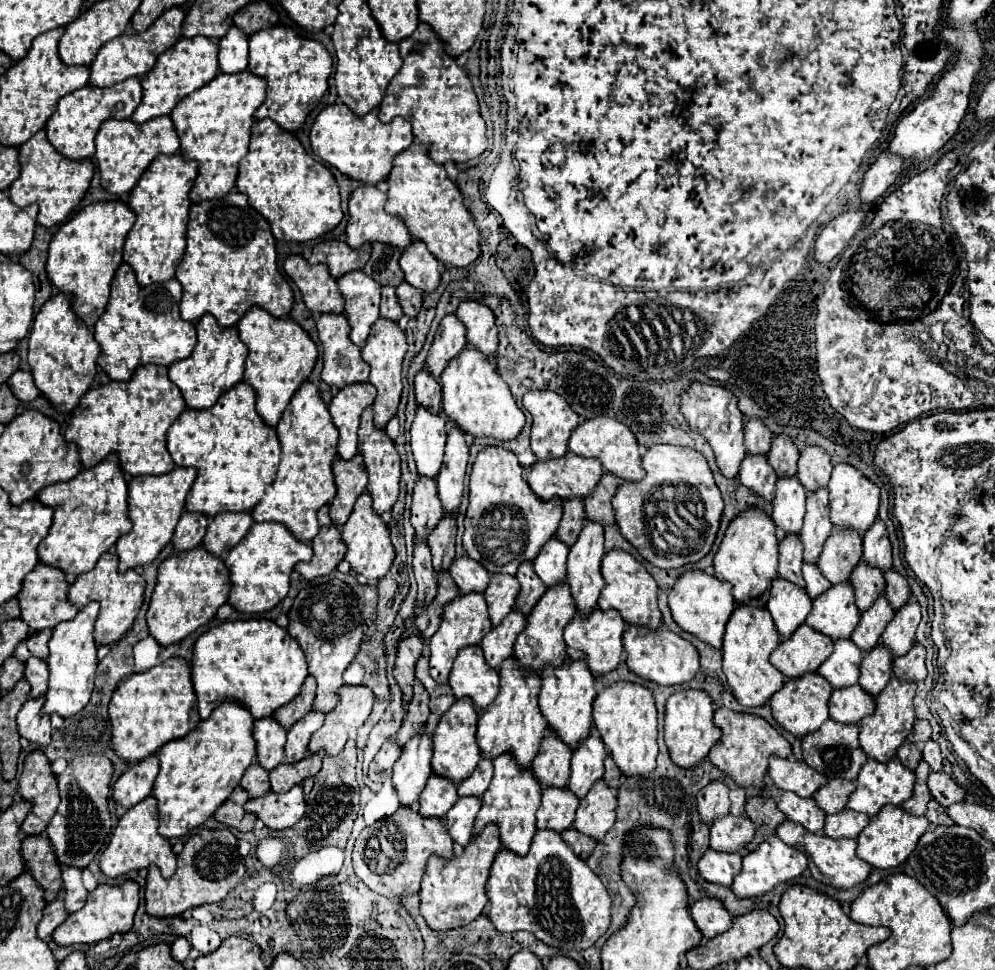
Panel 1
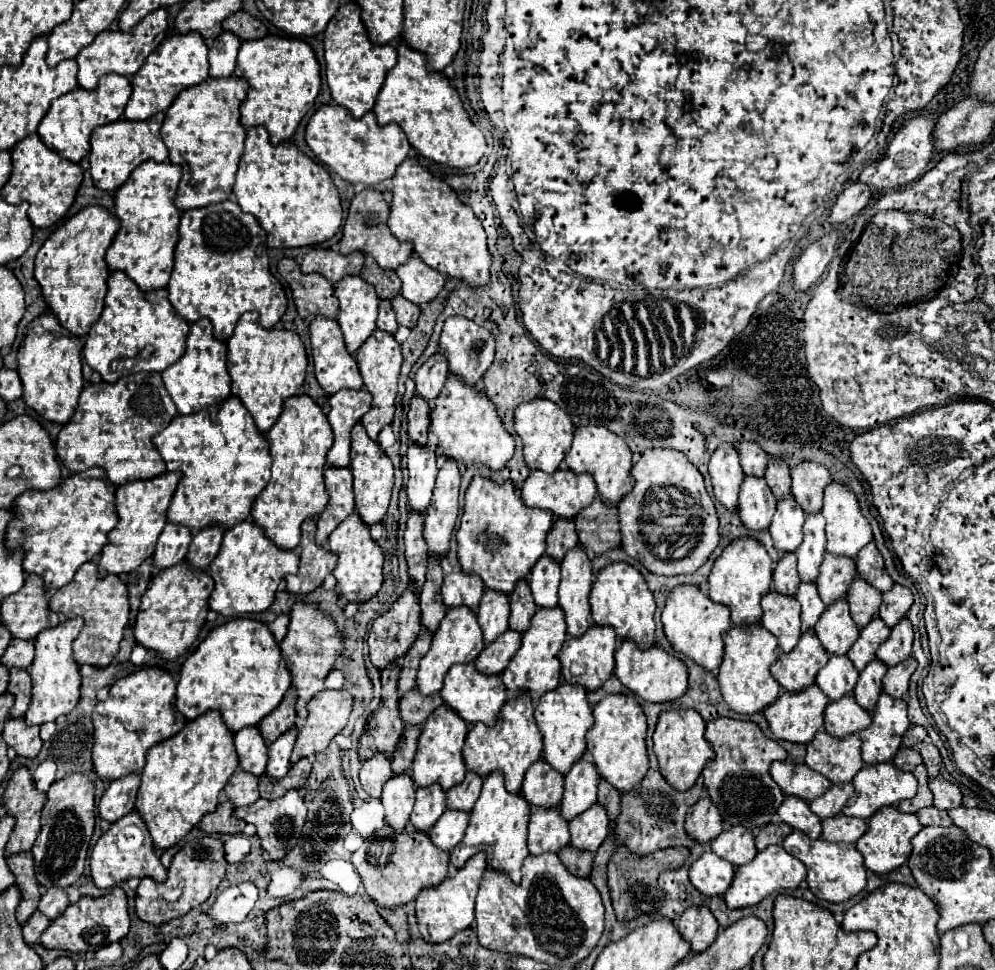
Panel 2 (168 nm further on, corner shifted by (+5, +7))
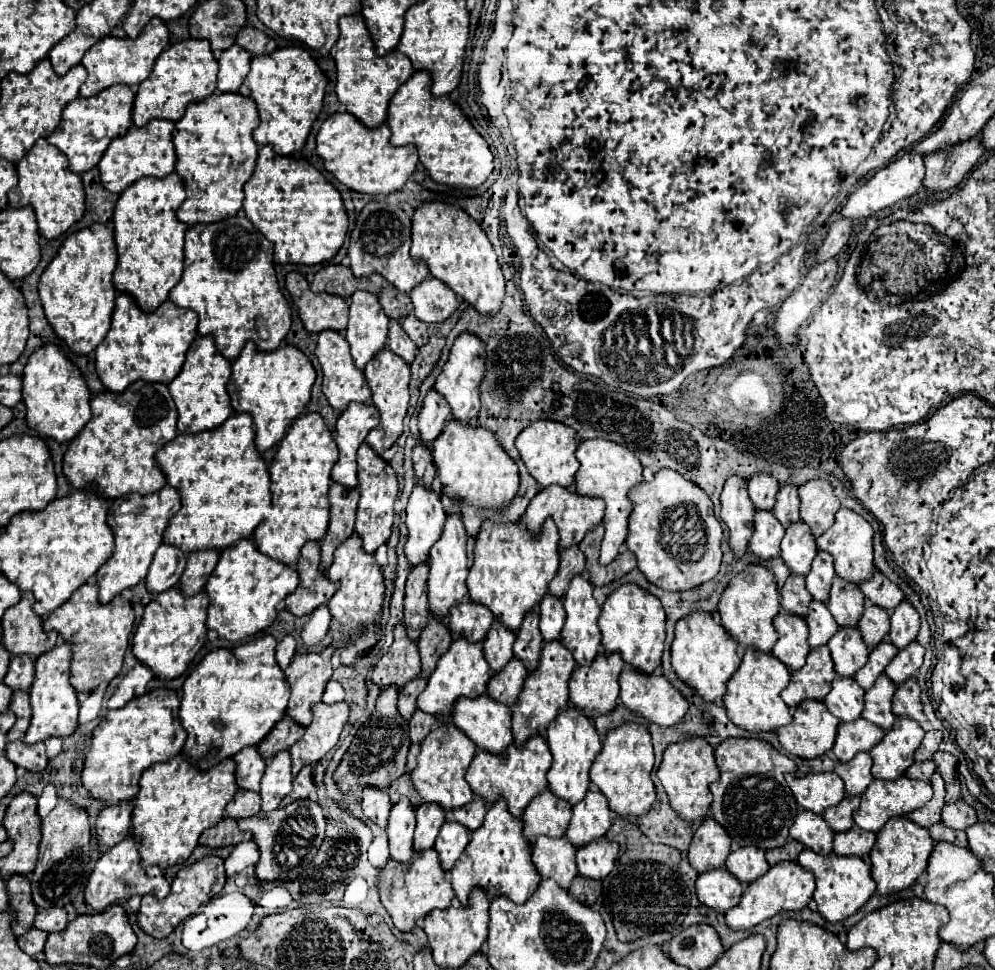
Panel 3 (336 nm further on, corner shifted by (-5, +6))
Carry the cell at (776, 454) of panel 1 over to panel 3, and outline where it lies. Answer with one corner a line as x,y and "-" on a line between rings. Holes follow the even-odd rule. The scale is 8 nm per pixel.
784,486
776,494
776,506
772,514
780,520
780,524
786,528
792,522
798,522
798,488

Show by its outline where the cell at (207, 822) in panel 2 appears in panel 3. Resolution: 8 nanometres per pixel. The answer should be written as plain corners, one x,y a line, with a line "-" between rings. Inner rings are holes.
224,818
220,826
212,826
210,830
204,830
200,836
200,846
208,848
224,848
224,846
234,846
244,840
250,840
250,834
240,832
236,822
230,822
230,818

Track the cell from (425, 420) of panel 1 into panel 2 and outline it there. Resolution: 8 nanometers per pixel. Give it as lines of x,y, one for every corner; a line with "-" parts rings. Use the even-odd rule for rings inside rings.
410,443
406,459
408,459
408,471
410,471
410,479
406,485
408,507
424,513
424,509
430,505
434,481
438,475
438,467
436,467
438,455
430,453
426,445

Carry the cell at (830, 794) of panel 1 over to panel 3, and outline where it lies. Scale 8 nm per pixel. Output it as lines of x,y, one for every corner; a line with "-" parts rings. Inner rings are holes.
846,796
838,806
832,806
830,810
826,810
822,814
822,818
828,822
828,826
834,832
846,832
854,826
852,820
852,812
860,806
860,798
858,796

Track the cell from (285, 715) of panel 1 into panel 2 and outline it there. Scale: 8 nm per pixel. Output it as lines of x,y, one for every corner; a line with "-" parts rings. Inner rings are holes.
290,687
284,695
284,701
268,715
264,721
260,721
260,731
268,743
276,741
284,731
296,725
296,689

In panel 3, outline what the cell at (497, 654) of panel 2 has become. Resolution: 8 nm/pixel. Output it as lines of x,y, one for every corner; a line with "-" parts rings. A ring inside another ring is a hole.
512,658
510,666
506,666
506,670
502,670
502,674
496,674
494,678
490,678
488,696
492,700
502,702
508,708
512,708
522,692
526,676
528,674
526,674
526,670
522,670
522,662

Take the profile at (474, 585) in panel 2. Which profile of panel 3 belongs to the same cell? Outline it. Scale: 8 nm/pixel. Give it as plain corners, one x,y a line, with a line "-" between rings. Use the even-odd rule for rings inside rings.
466,600
462,606
450,610
448,628
452,636
462,636
468,642
482,642
492,626
492,620
494,616
486,608
474,604
472,600

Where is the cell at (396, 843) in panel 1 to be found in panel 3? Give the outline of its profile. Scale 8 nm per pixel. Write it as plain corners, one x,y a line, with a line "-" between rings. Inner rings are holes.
434,848
414,852
406,866
394,866
394,862
388,860
386,868
378,872
378,890
384,908
400,932
412,932
420,918
428,916
432,910
450,908
450,902
454,898
448,874
442,870
442,866
438,866
438,854

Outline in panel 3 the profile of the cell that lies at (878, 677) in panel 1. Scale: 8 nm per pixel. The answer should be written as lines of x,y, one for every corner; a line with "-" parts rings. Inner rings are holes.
882,674
882,678
878,678
878,682
866,692
866,706
862,718
888,732
896,720
896,716
892,714
894,692
896,692
894,682
890,682
890,678

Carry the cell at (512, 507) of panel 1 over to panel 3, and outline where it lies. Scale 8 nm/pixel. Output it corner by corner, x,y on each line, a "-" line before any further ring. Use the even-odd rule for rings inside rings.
484,522
474,548
474,564
468,574
468,596
472,602
486,606
496,620
500,620
508,630
518,630
524,616
534,610
548,592
550,580
558,572
558,530
546,522
546,534
542,538
530,538
528,530
522,524
494,524

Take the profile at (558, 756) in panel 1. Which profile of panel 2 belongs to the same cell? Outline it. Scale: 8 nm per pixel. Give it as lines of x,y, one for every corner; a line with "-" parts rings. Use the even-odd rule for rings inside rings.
538,759
524,777
522,795
532,807
554,807
560,805
564,791
564,775
552,769
548,761

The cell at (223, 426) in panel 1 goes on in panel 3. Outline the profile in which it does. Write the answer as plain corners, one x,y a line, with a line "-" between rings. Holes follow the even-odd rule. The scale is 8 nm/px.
234,414
222,426
200,434
178,434
156,456
156,464
166,476
166,484
176,488
182,498
182,508
170,518
162,542
190,554
196,550
224,550
242,538
252,538
256,526
264,522
264,512
270,506
270,474
266,462
254,446
254,422
248,414

